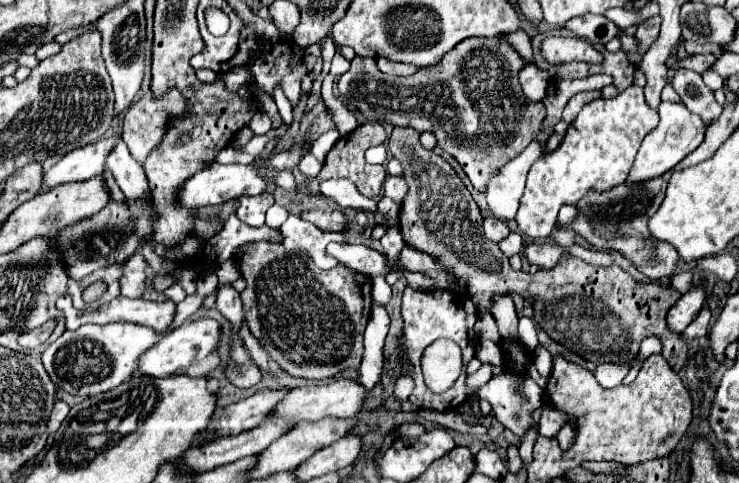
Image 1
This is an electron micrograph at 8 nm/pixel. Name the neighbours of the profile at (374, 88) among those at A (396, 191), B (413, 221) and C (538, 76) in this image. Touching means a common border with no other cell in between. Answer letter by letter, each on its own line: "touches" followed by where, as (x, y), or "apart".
A: apart
B: touches (408, 126)
C: touches (522, 89)

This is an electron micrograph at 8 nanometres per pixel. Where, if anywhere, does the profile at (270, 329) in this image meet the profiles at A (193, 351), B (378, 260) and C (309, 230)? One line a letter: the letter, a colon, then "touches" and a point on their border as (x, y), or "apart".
A: apart
B: touches (356, 270)
C: touches (314, 261)

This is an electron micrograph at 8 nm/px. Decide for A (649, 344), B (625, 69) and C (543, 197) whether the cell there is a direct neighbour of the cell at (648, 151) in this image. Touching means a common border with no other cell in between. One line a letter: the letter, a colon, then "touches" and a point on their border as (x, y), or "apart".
A: apart
B: apart
C: touches (641, 144)

